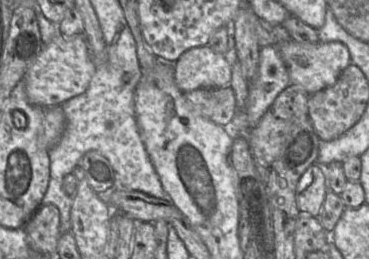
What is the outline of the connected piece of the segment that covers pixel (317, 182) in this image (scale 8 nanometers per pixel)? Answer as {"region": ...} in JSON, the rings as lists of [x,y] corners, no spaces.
{"region":[[[316,162],[306,169],[296,187],[296,203],[300,213],[316,217],[327,192],[323,167]]]}

